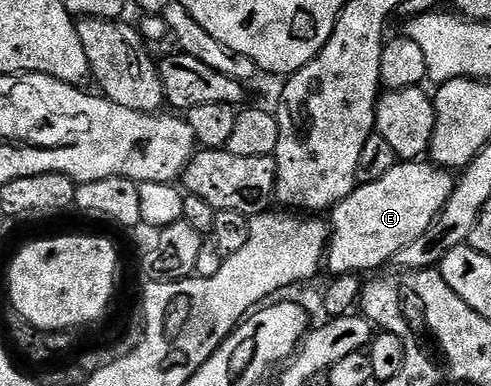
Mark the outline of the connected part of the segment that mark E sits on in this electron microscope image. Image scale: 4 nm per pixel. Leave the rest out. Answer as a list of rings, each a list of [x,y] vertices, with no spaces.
[[[403,160],[393,167],[381,180],[364,182],[356,185],[354,192],[345,196],[330,211],[329,241],[325,246],[325,266],[332,270],[332,275],[357,274],[363,270],[375,270],[378,266],[390,263],[405,248],[405,244],[413,244],[435,223],[445,204],[455,191],[457,182],[452,171],[442,169],[427,160]]]

